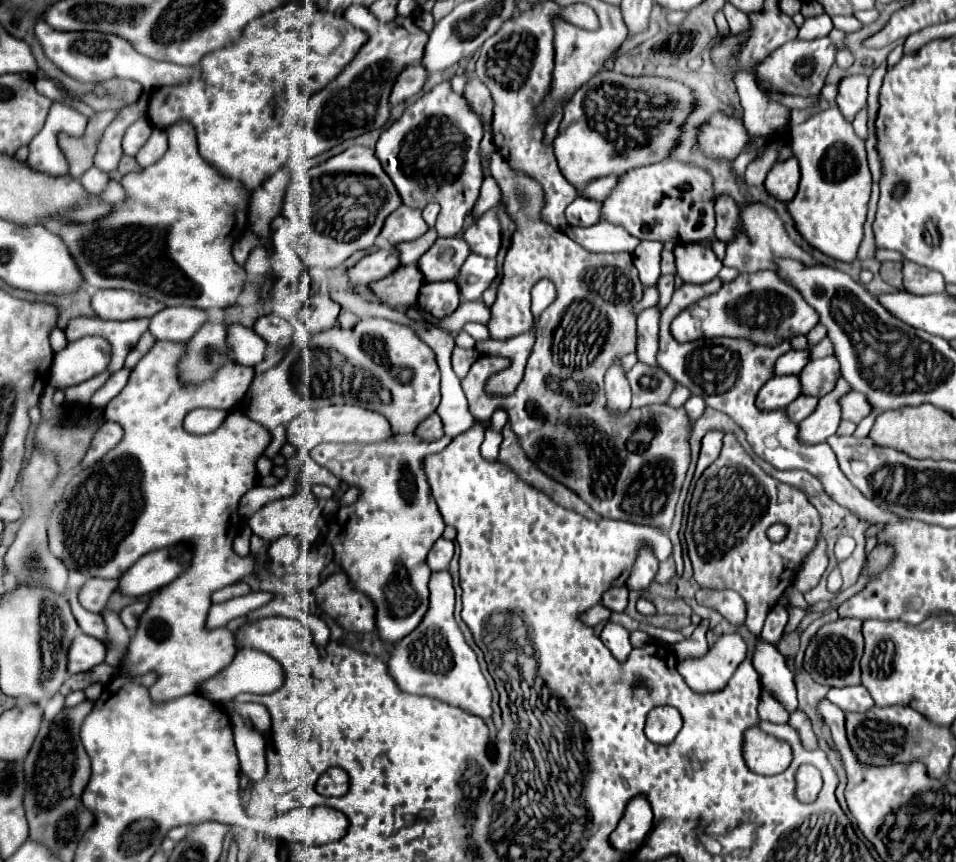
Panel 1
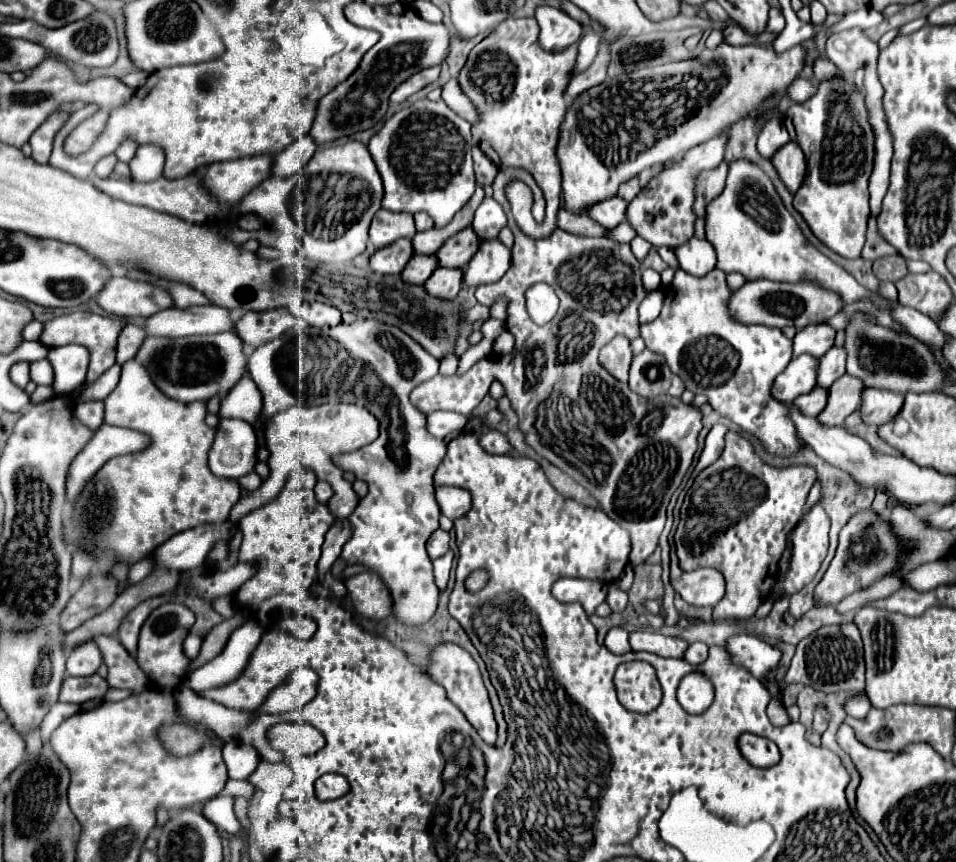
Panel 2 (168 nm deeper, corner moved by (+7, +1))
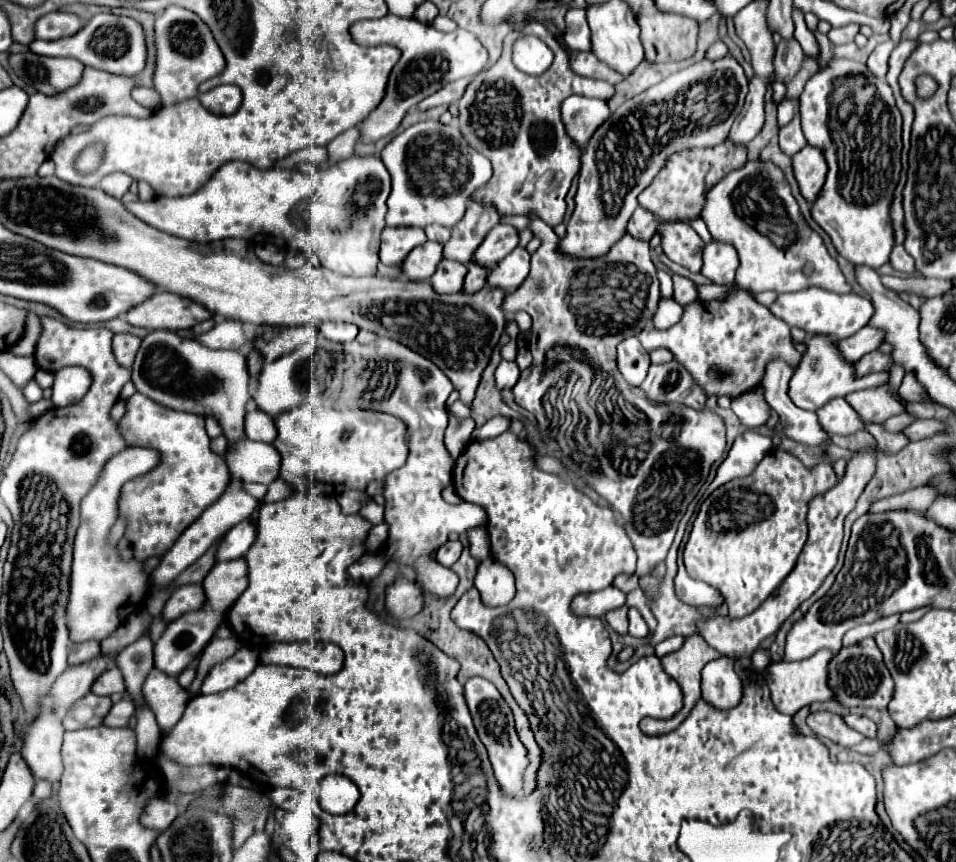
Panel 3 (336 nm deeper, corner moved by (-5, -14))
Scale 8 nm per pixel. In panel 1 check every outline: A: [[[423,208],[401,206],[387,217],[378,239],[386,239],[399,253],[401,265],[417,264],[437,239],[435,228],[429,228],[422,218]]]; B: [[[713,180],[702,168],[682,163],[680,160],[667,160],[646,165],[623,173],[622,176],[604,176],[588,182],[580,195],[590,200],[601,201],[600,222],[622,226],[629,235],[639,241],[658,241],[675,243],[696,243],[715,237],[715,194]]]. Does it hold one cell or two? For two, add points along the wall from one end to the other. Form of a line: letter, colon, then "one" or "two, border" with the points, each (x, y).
A: two, border (428, 227), (419, 236), (400, 242), (394, 247)
B: two, border (618, 176), (615, 184), (601, 202)

